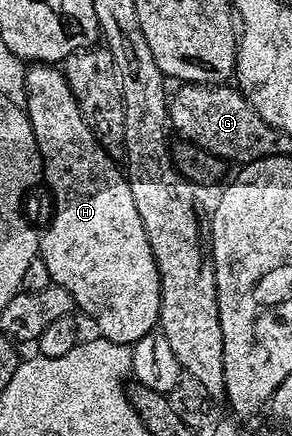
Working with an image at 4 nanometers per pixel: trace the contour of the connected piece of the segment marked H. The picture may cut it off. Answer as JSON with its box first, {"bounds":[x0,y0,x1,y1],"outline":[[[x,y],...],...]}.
{"bounds":[24,64,161,348],"outline":[[[31,64],[26,67],[24,76],[25,88],[25,113],[33,128],[33,136],[37,140],[37,148],[39,154],[43,158],[43,178],[45,186],[51,189],[51,198],[55,201],[55,215],[51,218],[51,227],[47,231],[42,231],[39,240],[38,257],[45,260],[45,268],[49,268],[49,276],[52,283],[61,288],[65,288],[65,292],[69,292],[69,296],[73,296],[76,307],[81,311],[84,310],[89,317],[95,321],[95,326],[100,330],[102,337],[109,342],[121,344],[124,348],[130,347],[137,340],[141,340],[141,336],[152,333],[159,324],[159,309],[161,308],[161,280],[159,279],[159,269],[157,268],[157,260],[153,260],[153,248],[149,248],[149,236],[145,236],[145,228],[141,224],[141,215],[137,213],[137,204],[133,204],[133,192],[127,183],[126,173],[121,169],[120,163],[116,159],[107,155],[107,150],[95,133],[89,128],[89,124],[83,119],[83,114],[79,111],[79,100],[73,96],[73,92],[67,84],[67,75],[62,69],[56,68],[51,64]]]}

